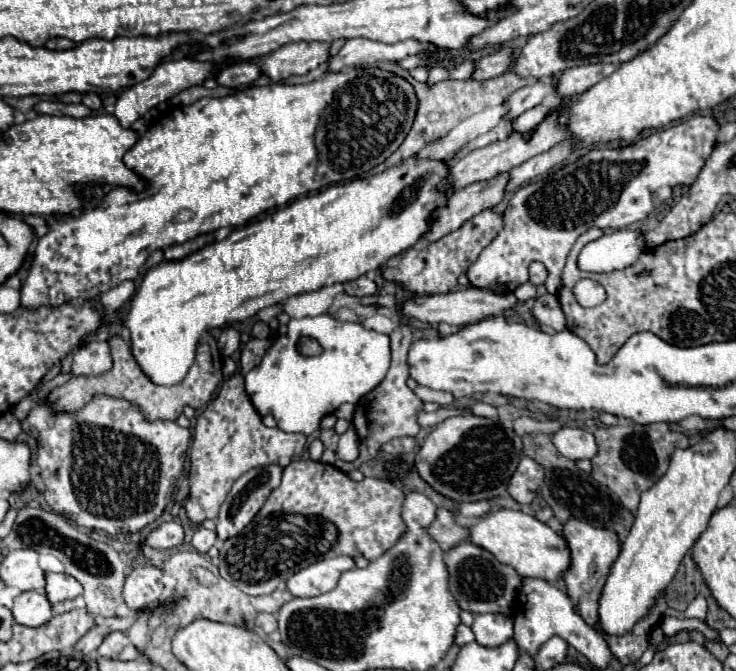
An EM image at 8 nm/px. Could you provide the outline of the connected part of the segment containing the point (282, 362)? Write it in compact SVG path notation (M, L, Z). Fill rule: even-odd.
M322 314L314 318L292 318L288 322L288 332L274 340L262 362L252 368L244 380L246 392L260 416L274 416L278 428L284 432L312 434L318 430L318 424L324 416L334 414L346 402L356 404L364 394L368 394L368 390L374 390L384 380L386 368L389 368L389 336L368 330L360 322L340 322L330 314ZM304 336L318 340L324 352L320 356L302 356L298 352L298 340Z

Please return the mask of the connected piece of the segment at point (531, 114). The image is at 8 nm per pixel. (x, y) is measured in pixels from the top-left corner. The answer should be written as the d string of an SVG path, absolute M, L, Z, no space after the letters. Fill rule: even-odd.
M536 106L536 110L524 112L522 116L518 116L518 118L514 120L514 130L522 132L522 134L528 134L532 128L536 128L536 126L542 122L542 118L544 118L548 112L550 112L550 108L546 108L546 106Z

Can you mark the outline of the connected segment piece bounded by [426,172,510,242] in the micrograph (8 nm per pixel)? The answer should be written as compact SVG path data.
M504 172L488 182L474 182L464 186L464 190L454 190L450 194L452 198L448 198L448 204L436 212L436 222L426 238L434 242L436 238L442 238L452 230L458 230L472 216L484 210L492 210L502 202L508 182L510 172Z

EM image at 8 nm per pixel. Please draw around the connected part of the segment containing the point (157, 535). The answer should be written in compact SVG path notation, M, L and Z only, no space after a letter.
M162 522L158 528L154 528L152 532L148 532L148 536L144 538L144 544L150 548L176 548L182 544L184 538L184 530L178 522Z

